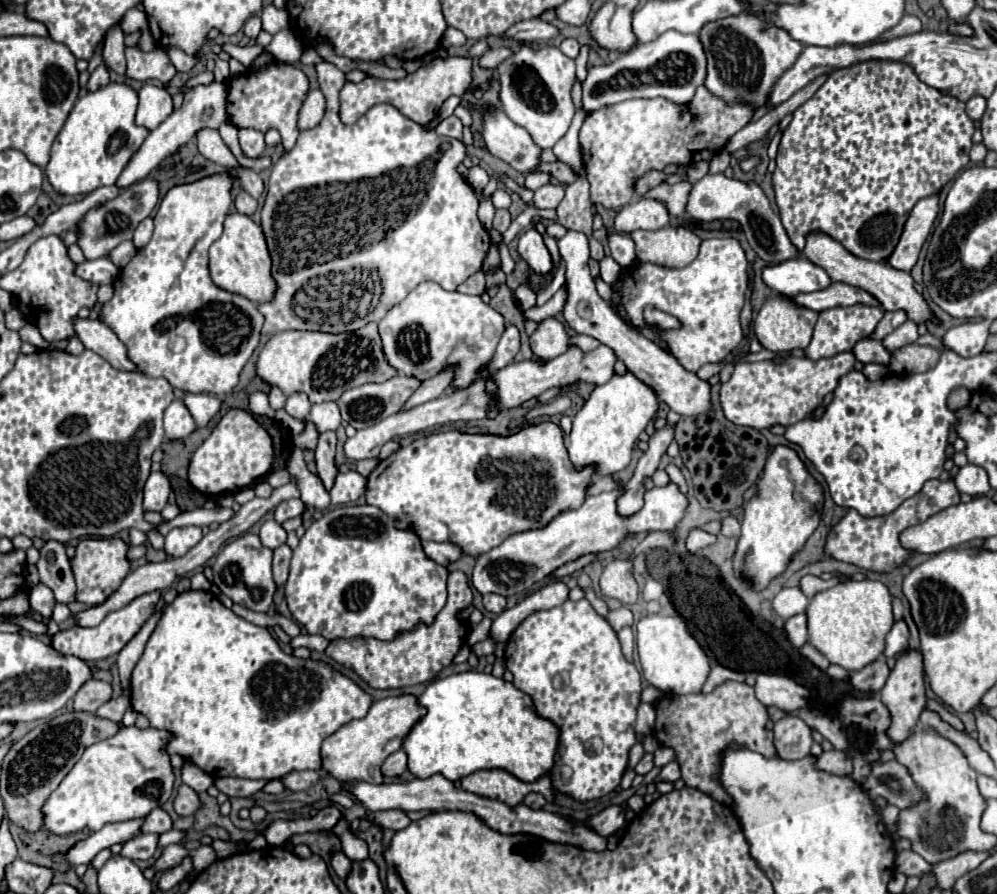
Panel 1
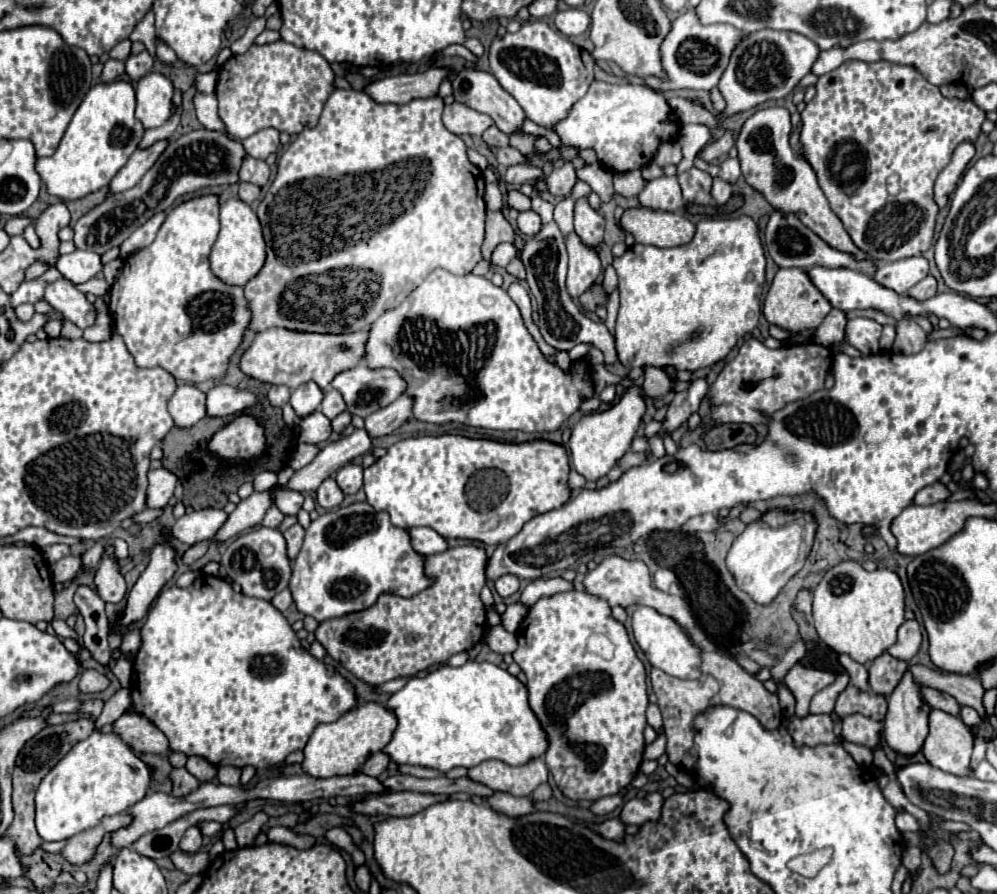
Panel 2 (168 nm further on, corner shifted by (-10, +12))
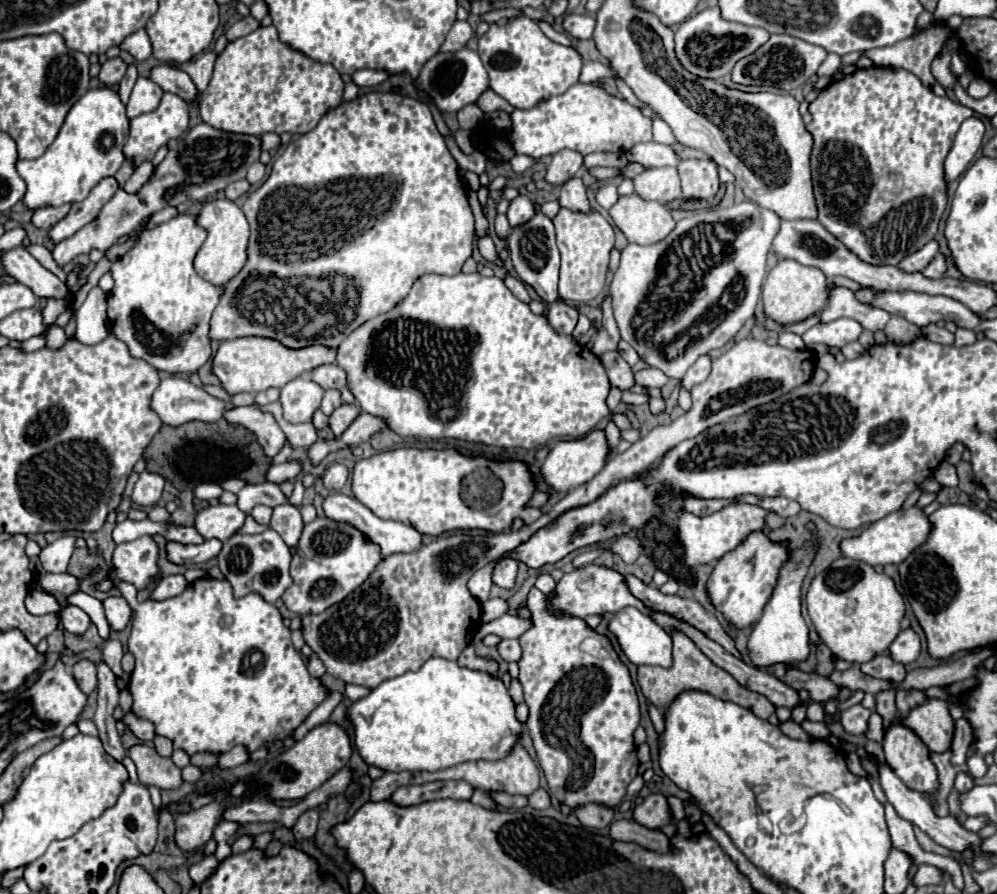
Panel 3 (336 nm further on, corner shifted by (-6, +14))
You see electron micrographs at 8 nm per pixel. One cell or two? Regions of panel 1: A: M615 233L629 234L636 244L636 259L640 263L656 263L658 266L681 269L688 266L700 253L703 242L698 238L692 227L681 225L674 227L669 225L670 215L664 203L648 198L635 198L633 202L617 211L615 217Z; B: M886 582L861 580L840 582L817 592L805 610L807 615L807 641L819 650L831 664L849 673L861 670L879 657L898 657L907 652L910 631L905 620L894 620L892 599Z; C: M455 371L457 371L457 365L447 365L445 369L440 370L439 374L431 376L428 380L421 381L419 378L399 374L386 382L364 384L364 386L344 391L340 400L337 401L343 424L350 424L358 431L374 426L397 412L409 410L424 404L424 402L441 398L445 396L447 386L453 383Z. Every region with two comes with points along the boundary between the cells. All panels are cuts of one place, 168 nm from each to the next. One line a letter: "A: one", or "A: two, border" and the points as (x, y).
A: two, border (668, 225), (653, 230), (635, 229), (629, 234)
B: two, border (895, 621), (885, 634), (883, 655)
C: two, border (422, 381), (407, 398), (401, 407), (402, 410)

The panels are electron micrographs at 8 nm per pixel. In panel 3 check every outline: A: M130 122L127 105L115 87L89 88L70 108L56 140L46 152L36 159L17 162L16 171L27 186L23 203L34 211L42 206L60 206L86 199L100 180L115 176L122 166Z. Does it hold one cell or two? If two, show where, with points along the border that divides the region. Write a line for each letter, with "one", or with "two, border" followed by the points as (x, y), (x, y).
A: one

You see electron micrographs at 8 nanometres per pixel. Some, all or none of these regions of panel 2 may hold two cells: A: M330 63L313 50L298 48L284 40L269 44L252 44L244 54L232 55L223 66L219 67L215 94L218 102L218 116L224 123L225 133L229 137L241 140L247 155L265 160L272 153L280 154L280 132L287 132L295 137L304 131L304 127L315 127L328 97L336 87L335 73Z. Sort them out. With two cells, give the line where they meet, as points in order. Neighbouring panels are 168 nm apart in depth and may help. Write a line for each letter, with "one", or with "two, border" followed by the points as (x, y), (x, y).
A: two, border (278, 133), (272, 127), (263, 127), (248, 135), (242, 141)

